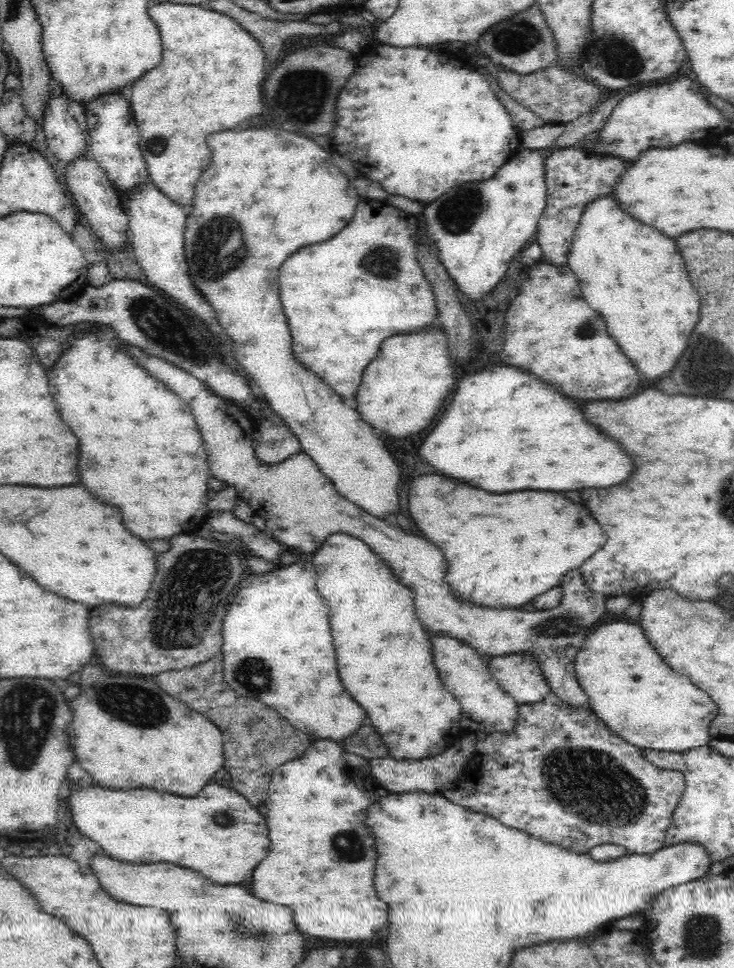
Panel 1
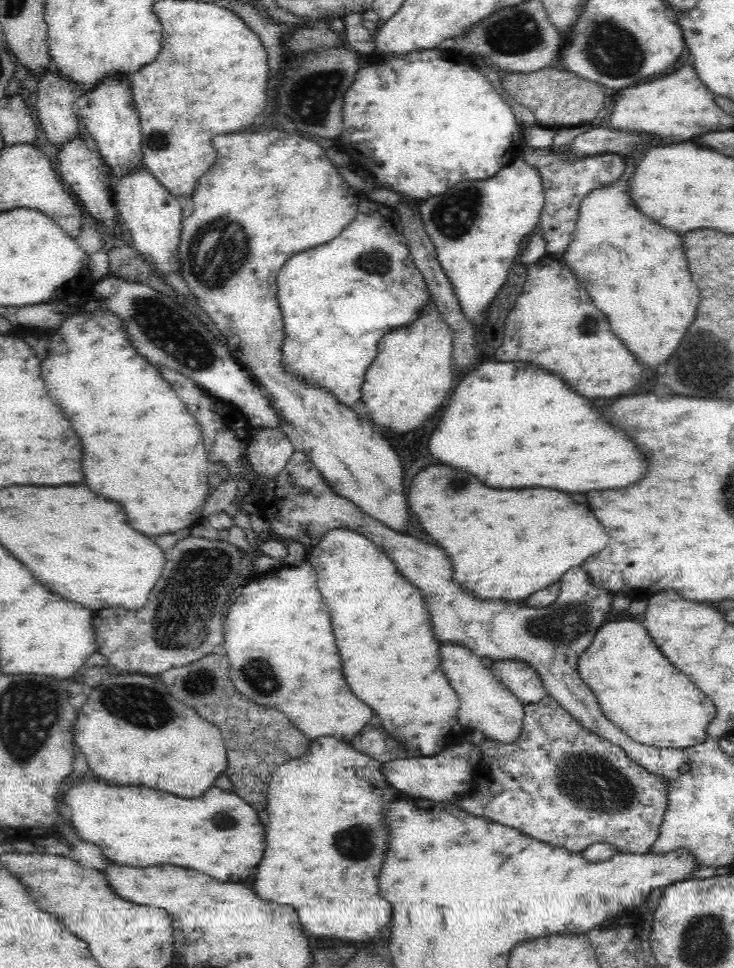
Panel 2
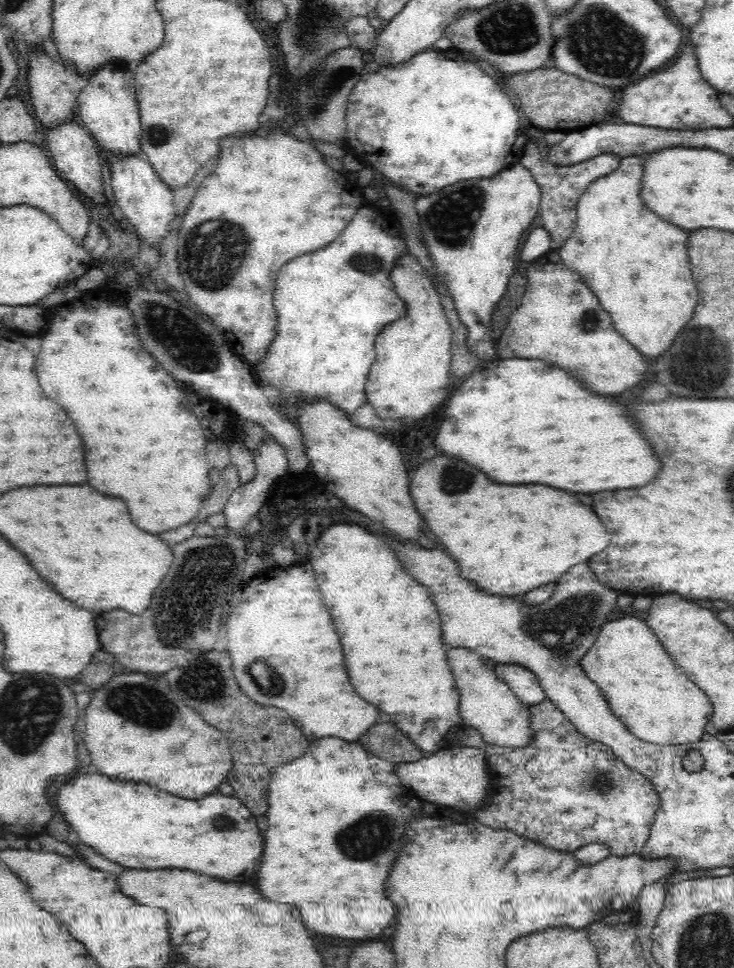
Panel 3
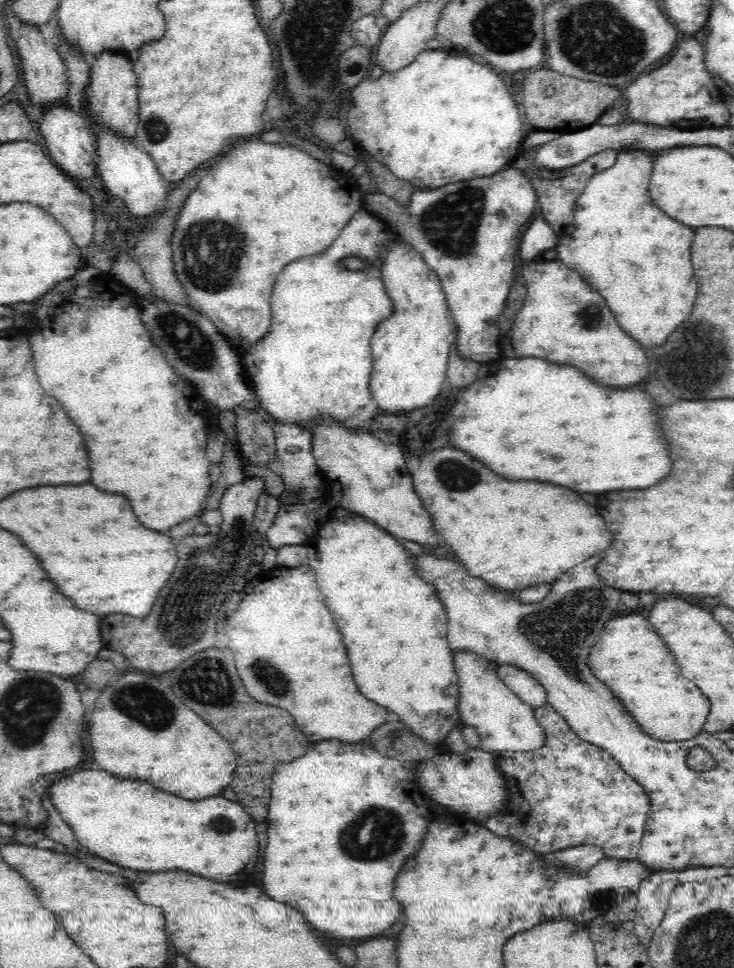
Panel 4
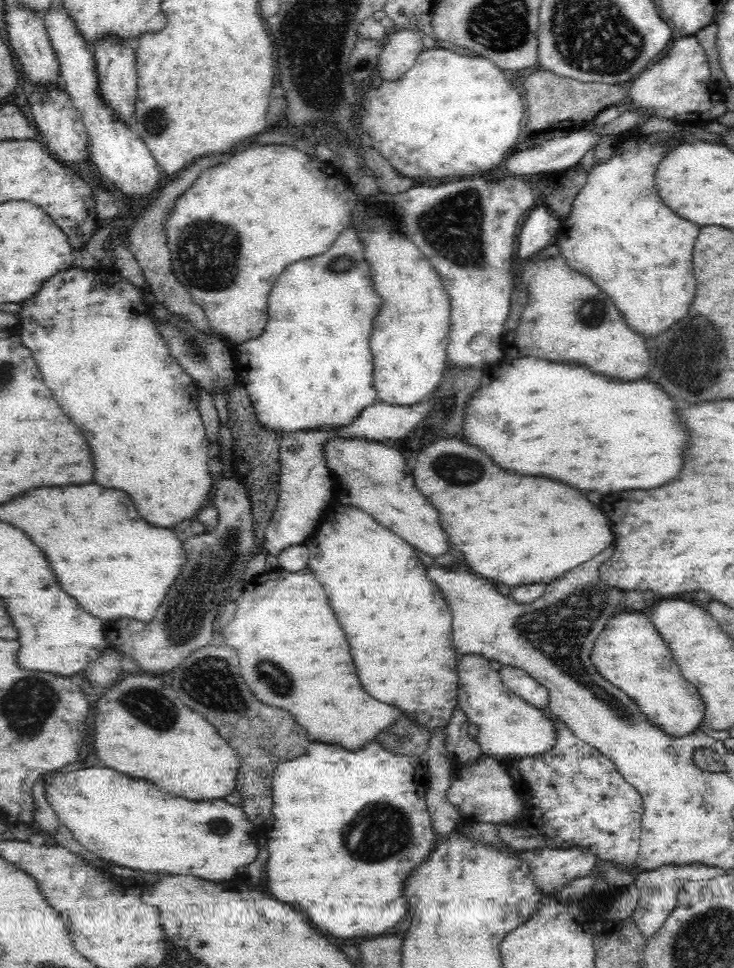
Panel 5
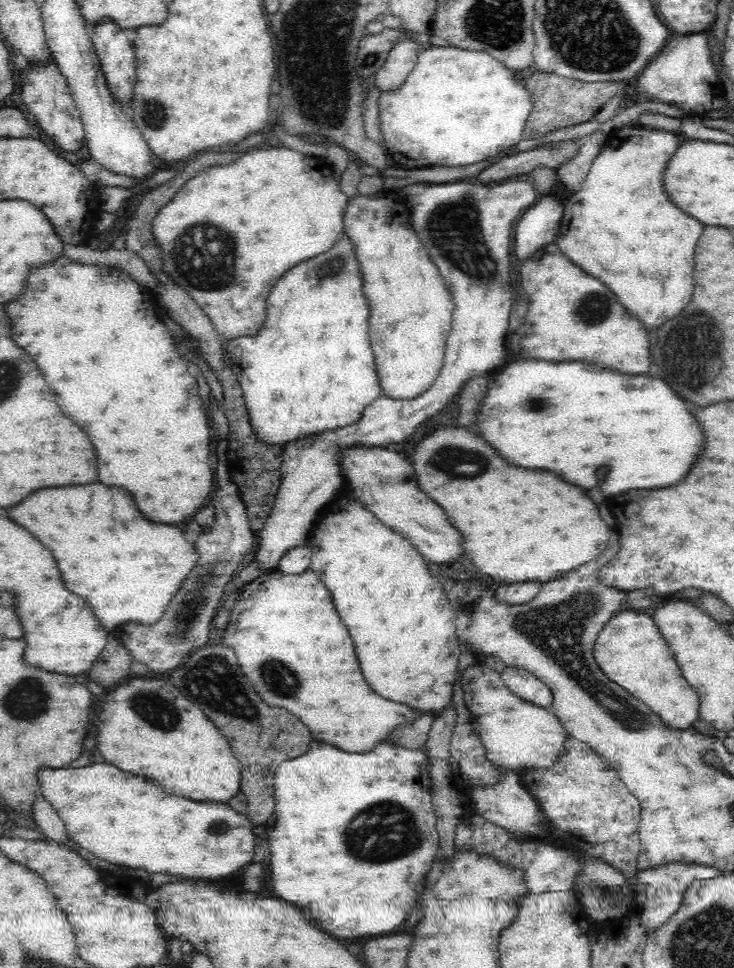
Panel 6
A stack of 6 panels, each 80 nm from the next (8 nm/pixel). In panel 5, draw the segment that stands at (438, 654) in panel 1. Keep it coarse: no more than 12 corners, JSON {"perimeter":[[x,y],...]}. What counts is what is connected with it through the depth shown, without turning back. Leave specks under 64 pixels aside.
{"perimeter":[[480,655],[457,662],[457,702],[483,756],[557,748],[555,720]]}

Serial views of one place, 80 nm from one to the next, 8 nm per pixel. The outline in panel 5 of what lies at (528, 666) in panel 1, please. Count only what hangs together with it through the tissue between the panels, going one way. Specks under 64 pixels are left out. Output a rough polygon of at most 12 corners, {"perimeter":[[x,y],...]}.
{"perimeter":[[499,669],[502,682],[528,704],[546,710],[549,690],[525,670]]}

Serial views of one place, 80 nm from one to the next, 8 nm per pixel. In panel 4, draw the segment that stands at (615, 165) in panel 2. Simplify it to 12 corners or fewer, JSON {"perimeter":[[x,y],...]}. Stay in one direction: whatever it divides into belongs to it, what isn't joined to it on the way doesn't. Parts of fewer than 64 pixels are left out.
{"perimeter":[[606,148],[570,168],[524,172],[558,237],[576,199],[618,153]]}

